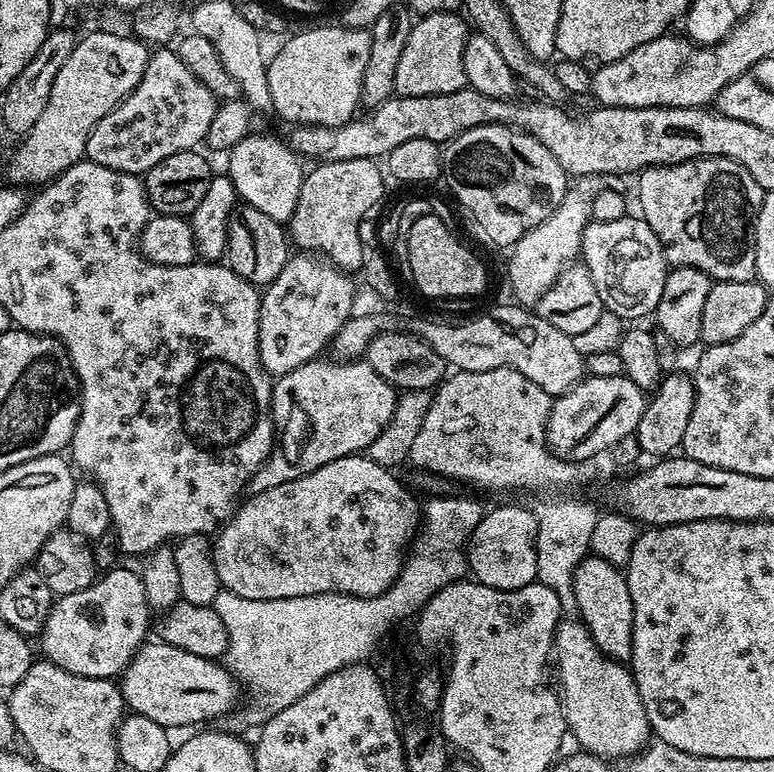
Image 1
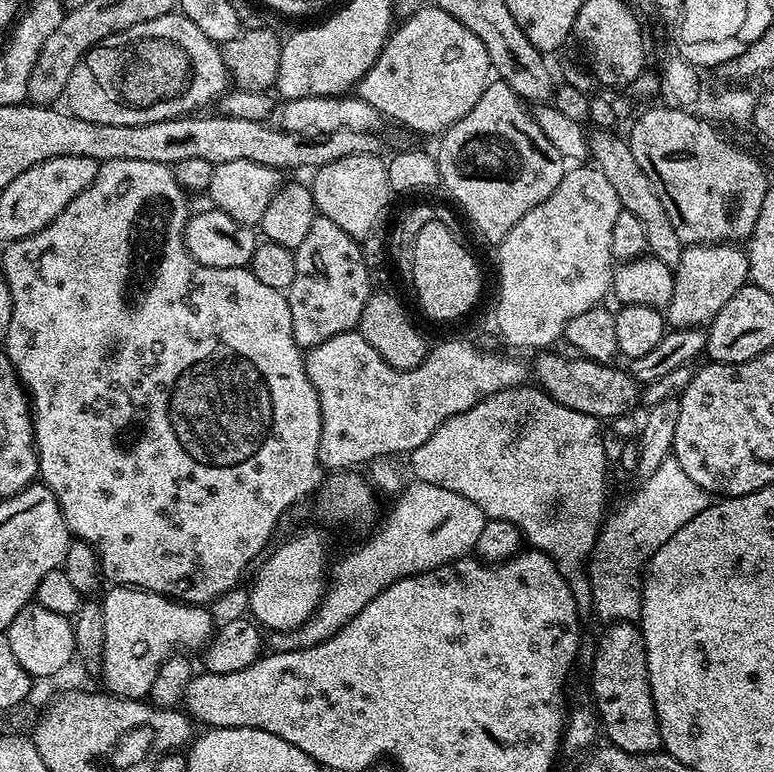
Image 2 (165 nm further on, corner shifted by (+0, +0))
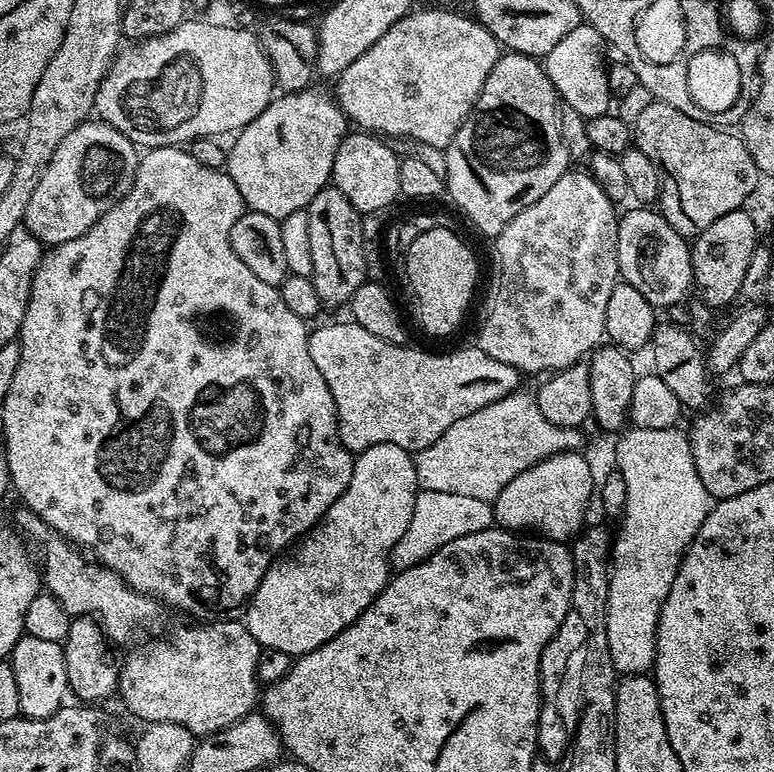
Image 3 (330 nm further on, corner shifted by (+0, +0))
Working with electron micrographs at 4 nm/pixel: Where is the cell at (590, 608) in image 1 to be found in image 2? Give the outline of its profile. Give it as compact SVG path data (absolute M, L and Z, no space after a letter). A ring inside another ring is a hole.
M612 622L600 636L600 645L596 648L596 657L592 660L592 696L603 735L608 735L607 743L621 748L635 756L655 752L661 747L660 727L654 710L654 698L648 681L648 663L646 646L639 627L632 622Z

